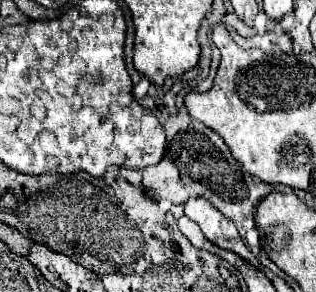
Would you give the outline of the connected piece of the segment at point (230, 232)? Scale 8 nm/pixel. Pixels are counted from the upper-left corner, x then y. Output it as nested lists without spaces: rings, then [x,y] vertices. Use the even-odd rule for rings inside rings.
[[[194,197],[188,199],[184,205],[184,215],[188,219],[192,219],[194,223],[200,225],[204,237],[208,241],[212,241],[214,245],[218,245],[220,249],[228,249],[232,253],[236,253],[238,257],[246,259],[248,263],[252,263],[254,267],[258,267],[262,271],[260,261],[250,253],[250,249],[242,243],[238,229],[234,225],[234,221],[226,219],[214,205],[210,205],[204,197]]]

